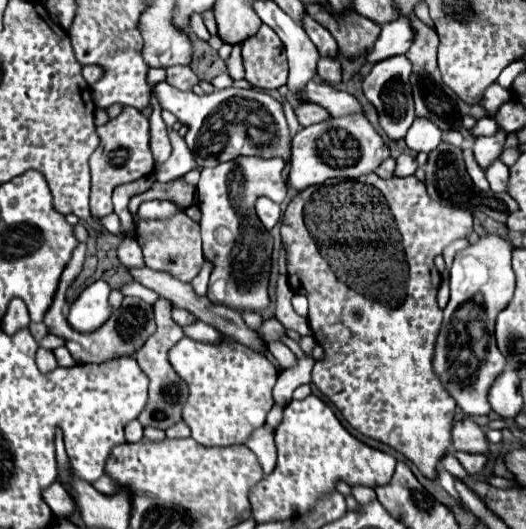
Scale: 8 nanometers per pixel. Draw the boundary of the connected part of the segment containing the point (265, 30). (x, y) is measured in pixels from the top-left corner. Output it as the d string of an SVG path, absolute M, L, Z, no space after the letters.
M262 25L256 35L242 43L244 79L256 89L280 89L288 81L286 51L270 27Z

